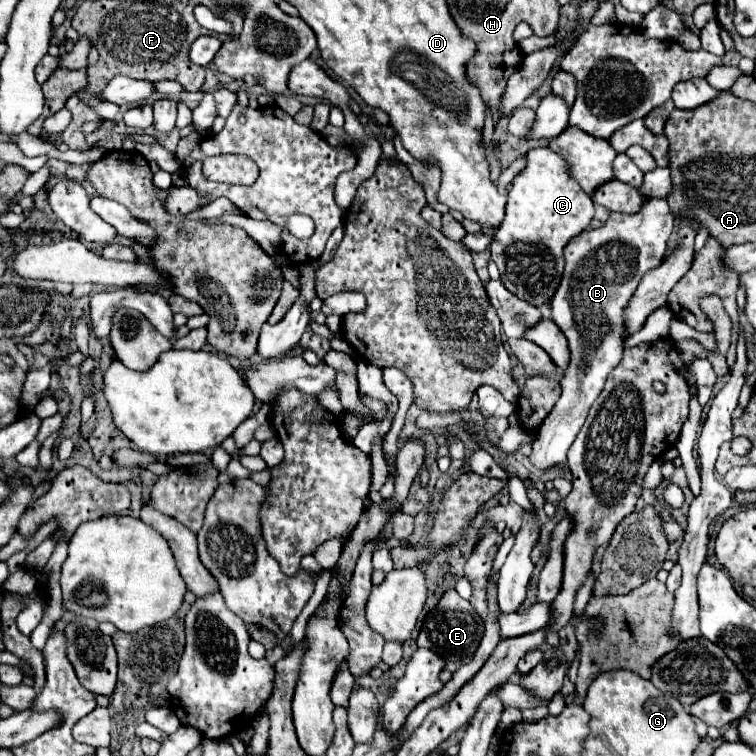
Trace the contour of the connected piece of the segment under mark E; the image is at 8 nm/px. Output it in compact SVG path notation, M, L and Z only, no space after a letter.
M447 589L443 593L441 601L427 613L421 633L415 639L415 643L417 643L417 647L437 651L439 655L443 655L445 661L461 661L461 659L471 659L471 655L477 651L483 631L485 631L483 619L471 607L471 603L461 599L455 589Z

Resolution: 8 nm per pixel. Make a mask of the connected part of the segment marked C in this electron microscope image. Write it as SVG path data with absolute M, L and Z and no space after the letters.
M547 147L531 149L527 153L527 167L511 183L511 189L507 195L507 215L491 243L491 259L497 263L497 267L501 271L501 283L513 295L517 295L519 299L523 299L535 307L549 303L563 277L565 245L575 235L581 235L589 227L591 219L593 219L593 201L579 187L579 183L575 183L575 179L571 179L565 159Z

